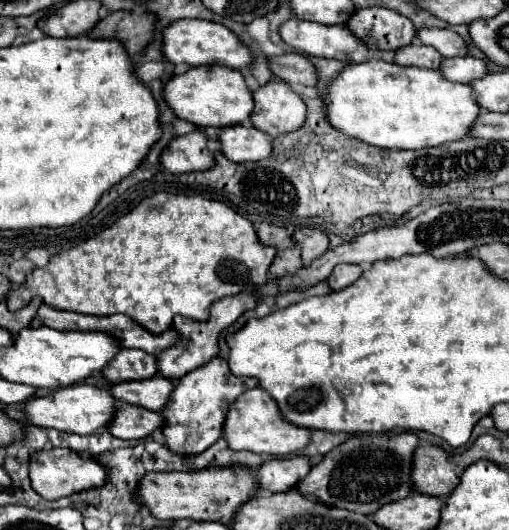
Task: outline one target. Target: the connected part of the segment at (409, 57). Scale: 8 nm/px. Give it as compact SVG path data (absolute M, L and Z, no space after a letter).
M414 42L412 46L404 46L396 52L396 64L400 66L418 66L418 68L438 70L442 60L444 58L440 56L440 52L436 52L436 48L430 48L418 42Z

